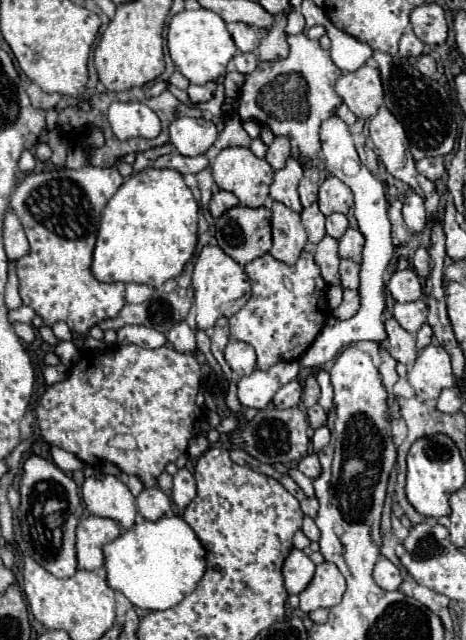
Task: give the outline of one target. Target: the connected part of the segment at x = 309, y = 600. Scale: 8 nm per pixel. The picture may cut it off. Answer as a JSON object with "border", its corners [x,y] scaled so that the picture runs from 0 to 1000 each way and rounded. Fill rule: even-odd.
{"border":[[[695,877],[678,886],[674,905],[665,914],[644,927],[644,952],[665,958],[674,952],[712,952],[734,939],[742,920],[742,908],[717,880]]]}

